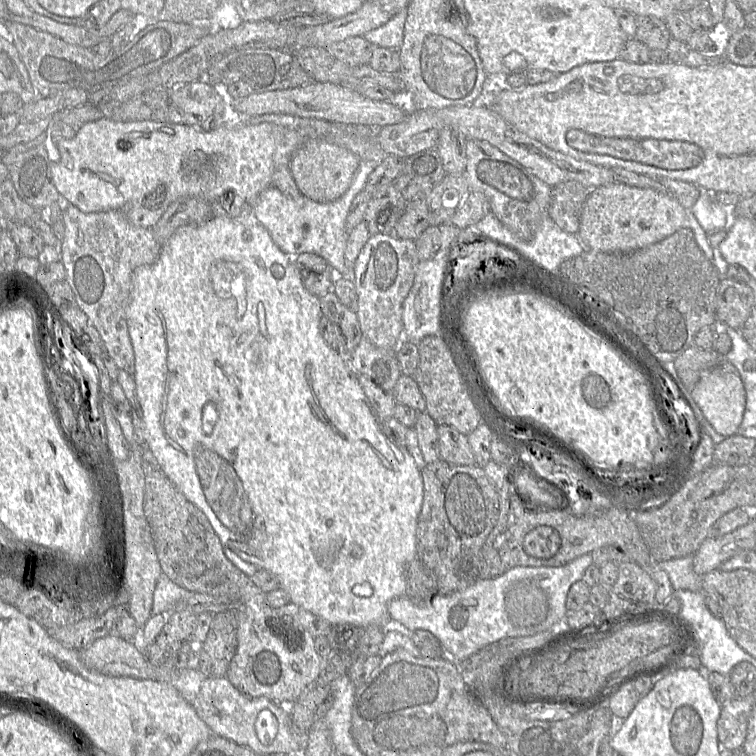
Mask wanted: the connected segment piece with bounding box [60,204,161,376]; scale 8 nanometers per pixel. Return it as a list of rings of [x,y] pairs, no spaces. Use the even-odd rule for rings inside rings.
[[[70,204],[62,211],[62,220],[65,235],[61,245],[60,261],[65,268],[65,280],[71,287],[77,305],[98,331],[110,358],[120,370],[134,376],[134,352],[126,321],[132,273],[139,266],[153,264],[159,257],[161,245],[150,228],[133,225],[128,220],[125,210],[84,213]]]

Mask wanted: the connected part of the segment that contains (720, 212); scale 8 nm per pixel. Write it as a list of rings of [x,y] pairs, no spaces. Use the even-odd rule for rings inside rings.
[[[702,189],[691,210],[708,234],[719,230],[728,231],[736,217],[730,209],[716,201],[711,192]]]

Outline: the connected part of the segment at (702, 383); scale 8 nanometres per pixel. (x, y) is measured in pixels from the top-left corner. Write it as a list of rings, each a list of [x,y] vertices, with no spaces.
[[[726,358],[699,380],[691,391],[691,396],[719,434],[729,437],[738,433],[746,406],[746,392],[737,369]]]

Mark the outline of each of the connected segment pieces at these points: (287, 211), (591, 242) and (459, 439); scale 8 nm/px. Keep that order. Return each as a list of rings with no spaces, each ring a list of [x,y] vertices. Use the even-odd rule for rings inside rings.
[[[361,161],[348,190],[331,202],[313,201],[304,195],[299,199],[288,198],[276,187],[270,186],[251,205],[252,217],[268,230],[274,243],[285,254],[316,254],[327,261],[336,276],[350,276],[351,268],[347,266],[344,255],[349,236],[346,218],[353,199],[366,188],[367,178],[377,164],[378,161]]]
[[[609,183],[590,189],[577,233],[586,250],[633,252],[672,235],[687,226],[686,209],[674,197],[652,188]]]
[[[445,424],[437,426],[437,433],[441,459],[454,465],[476,465],[467,435]]]

